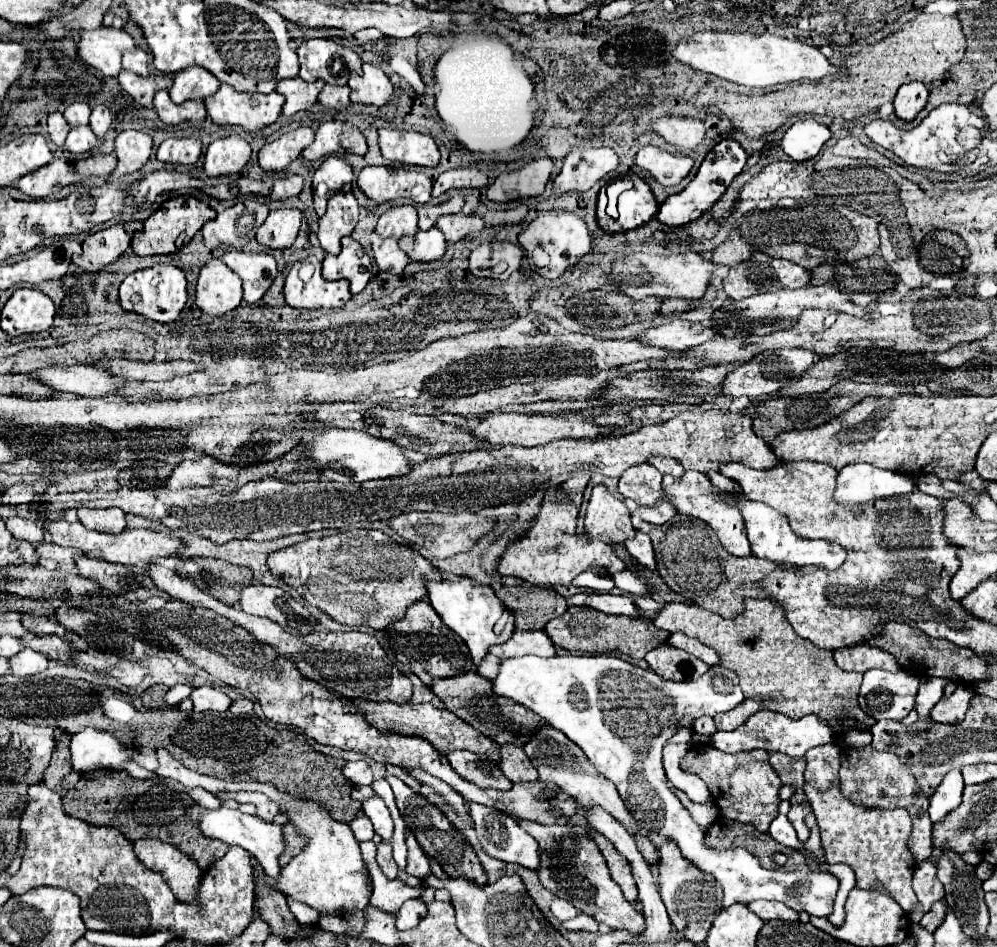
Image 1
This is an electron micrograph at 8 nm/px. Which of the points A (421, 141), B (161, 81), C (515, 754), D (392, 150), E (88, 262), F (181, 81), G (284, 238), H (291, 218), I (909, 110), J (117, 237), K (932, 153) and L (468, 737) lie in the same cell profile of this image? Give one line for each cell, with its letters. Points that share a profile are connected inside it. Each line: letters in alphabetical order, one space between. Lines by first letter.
A D
B
C
E J
F
G H
I
K
L

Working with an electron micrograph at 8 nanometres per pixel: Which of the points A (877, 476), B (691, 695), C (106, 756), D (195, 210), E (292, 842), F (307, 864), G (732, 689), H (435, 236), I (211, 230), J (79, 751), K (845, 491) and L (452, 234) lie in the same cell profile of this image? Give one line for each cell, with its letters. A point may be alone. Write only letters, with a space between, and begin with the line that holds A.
A K
B G
C J
D
E
F
H
I
L

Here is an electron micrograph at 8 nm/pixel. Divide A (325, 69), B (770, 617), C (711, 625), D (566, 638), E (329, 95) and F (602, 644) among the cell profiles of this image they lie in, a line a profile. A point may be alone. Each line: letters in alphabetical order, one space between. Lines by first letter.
A
B C
D F
E

